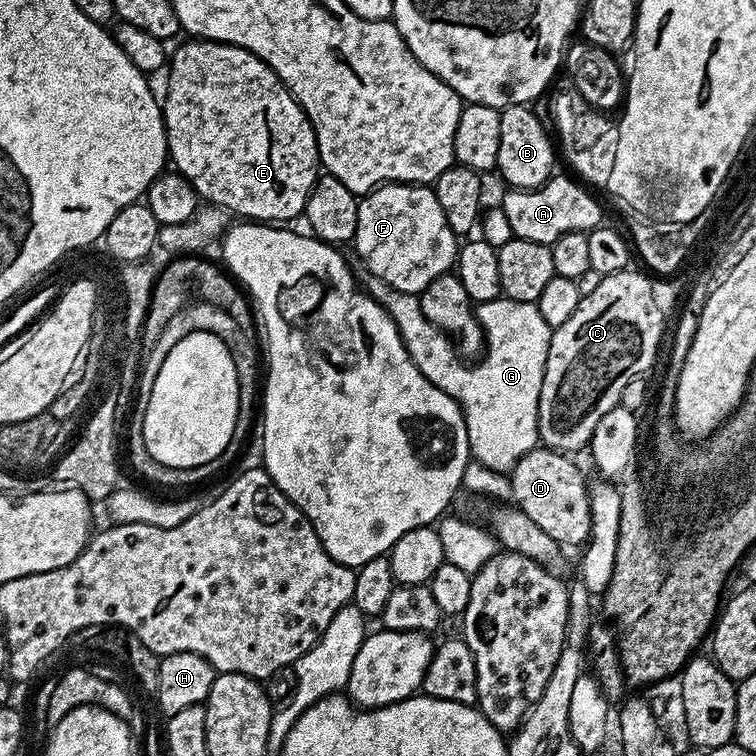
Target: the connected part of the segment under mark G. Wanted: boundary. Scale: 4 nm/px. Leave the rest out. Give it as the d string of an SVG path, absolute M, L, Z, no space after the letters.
M363 266L357 267L354 275L360 287L388 311L394 326L398 326L398 334L414 366L418 366L418 370L430 383L438 386L438 390L452 396L460 405L468 431L468 450L471 459L479 467L489 468L491 472L511 473L512 467L521 457L531 448L537 447L540 438L538 402L542 394L542 374L546 370L546 354L550 350L553 329L546 322L546 318L542 318L535 304L514 302L503 298L477 303L474 311L484 331L486 351L475 362L465 362L450 337L438 326L434 326L434 322L430 322L426 314L422 314L420 297L417 293L398 290Z

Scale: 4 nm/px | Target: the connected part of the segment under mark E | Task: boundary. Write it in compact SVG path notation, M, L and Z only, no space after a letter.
M192 38L187 42L189 44L182 45L173 56L171 53L170 63L166 68L168 93L162 96L164 133L168 135L168 155L171 163L176 163L175 171L188 180L201 201L224 209L225 213L237 212L240 215L237 217L248 222L292 222L288 220L294 219L295 216L299 217L303 213L308 196L312 193L312 187L316 184L318 169L321 167L316 135L312 129L312 123L308 121L308 116L300 109L300 103L293 98L288 87L277 78L276 71L269 64L258 59L254 53L233 44L219 44L213 40Z

